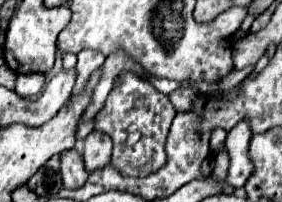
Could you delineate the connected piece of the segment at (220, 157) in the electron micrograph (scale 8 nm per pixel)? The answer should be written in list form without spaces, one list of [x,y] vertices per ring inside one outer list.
[[[222,151],[222,153],[218,153],[218,155],[216,155],[216,165],[214,165],[214,169],[212,169],[212,173],[210,173],[210,175],[212,175],[214,179],[218,179],[218,181],[226,181],[228,167],[230,167],[228,155],[226,155],[226,151]]]

